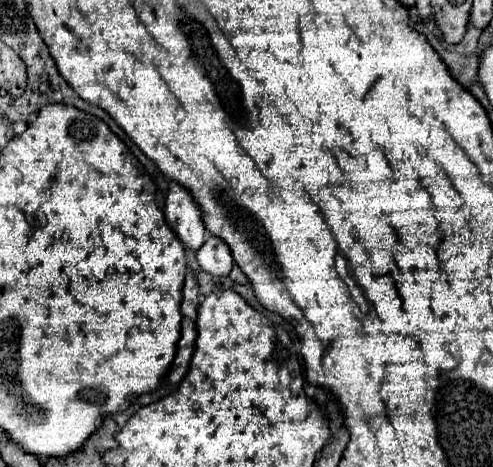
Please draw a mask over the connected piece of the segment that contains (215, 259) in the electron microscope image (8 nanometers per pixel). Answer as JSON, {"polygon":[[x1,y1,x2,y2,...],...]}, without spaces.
{"polygon":[[208,237,206,243,198,249,196,259,204,271,208,271,210,275,216,275,216,277,228,275,234,265,228,245,218,237]]}

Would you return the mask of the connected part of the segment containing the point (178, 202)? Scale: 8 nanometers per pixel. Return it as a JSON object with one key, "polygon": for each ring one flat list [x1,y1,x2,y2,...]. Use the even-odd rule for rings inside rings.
{"polygon":[[174,181,168,185,166,205,164,205,164,217,172,231,180,237,180,241,188,249,198,249,204,243,204,221,202,221,202,209,192,199,190,191]]}

